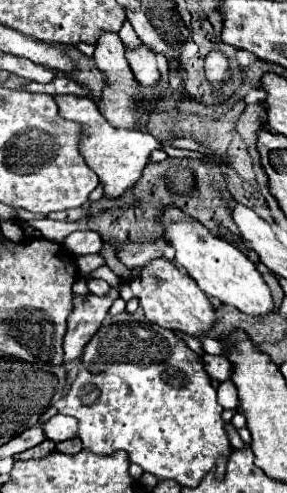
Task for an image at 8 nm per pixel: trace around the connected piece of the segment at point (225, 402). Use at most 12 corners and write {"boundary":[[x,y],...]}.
{"boundary":[[225,380],[219,392],[223,408],[237,408],[237,388]]}

